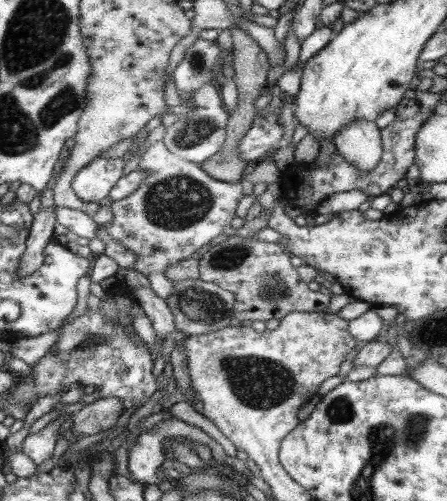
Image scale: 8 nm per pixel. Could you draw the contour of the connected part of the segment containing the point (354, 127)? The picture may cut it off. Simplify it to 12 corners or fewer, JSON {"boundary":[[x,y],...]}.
{"boundary":[[355,119],[335,133],[342,158],[368,172],[383,154],[375,121]]}

